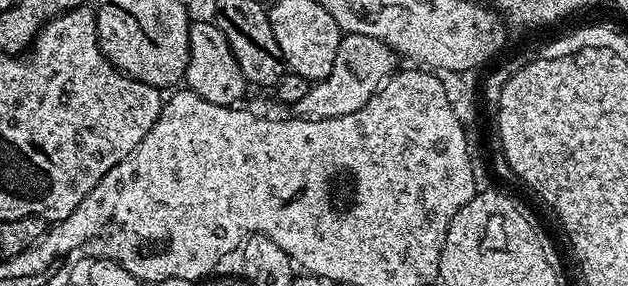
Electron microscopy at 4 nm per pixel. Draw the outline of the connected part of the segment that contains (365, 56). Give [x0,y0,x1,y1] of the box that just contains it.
[292,34,399,120]

